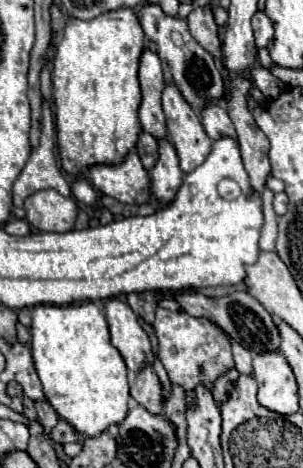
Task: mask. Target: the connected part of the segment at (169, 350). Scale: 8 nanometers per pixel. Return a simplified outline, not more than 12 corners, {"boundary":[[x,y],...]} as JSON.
{"boundary":[[158,307],[160,361],[192,407],[196,383],[234,367],[224,333]]}

